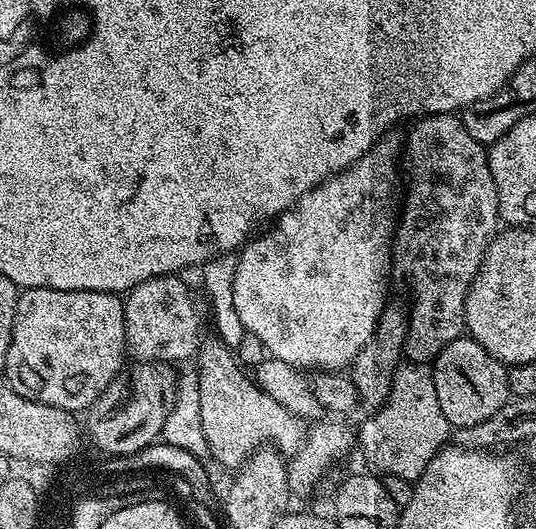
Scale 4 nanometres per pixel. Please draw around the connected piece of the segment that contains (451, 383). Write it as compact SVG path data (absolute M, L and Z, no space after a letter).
M468 335L447 343L445 350L433 358L431 372L439 404L450 426L460 427L485 421L511 399L509 369Z

